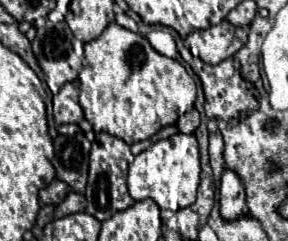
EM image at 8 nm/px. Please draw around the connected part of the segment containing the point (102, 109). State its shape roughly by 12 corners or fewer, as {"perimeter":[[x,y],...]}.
{"perimeter":[[111,22],[85,44],[79,104],[135,144],[195,104],[195,82]]}

